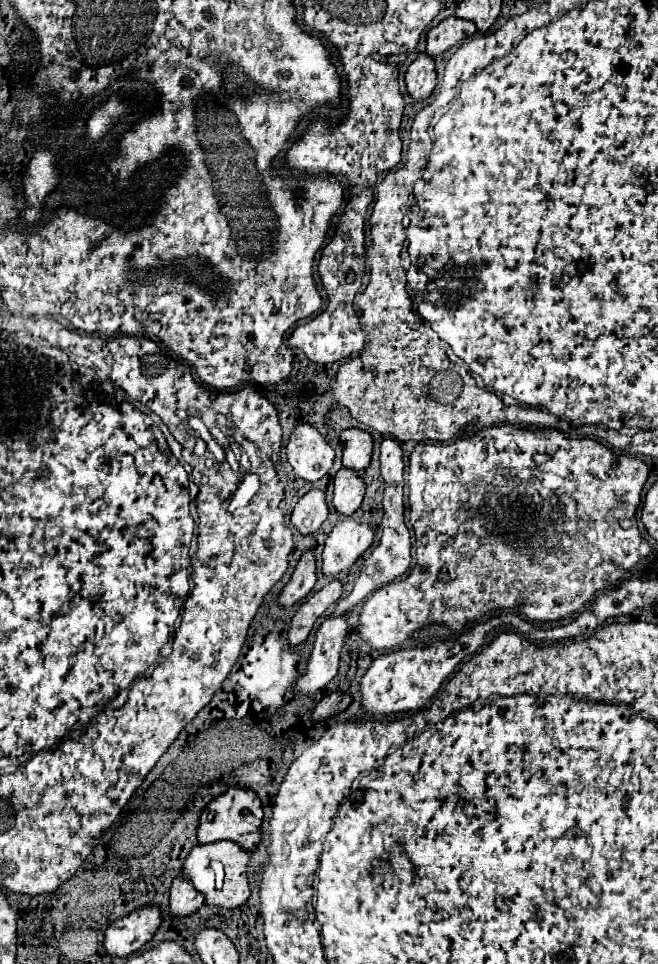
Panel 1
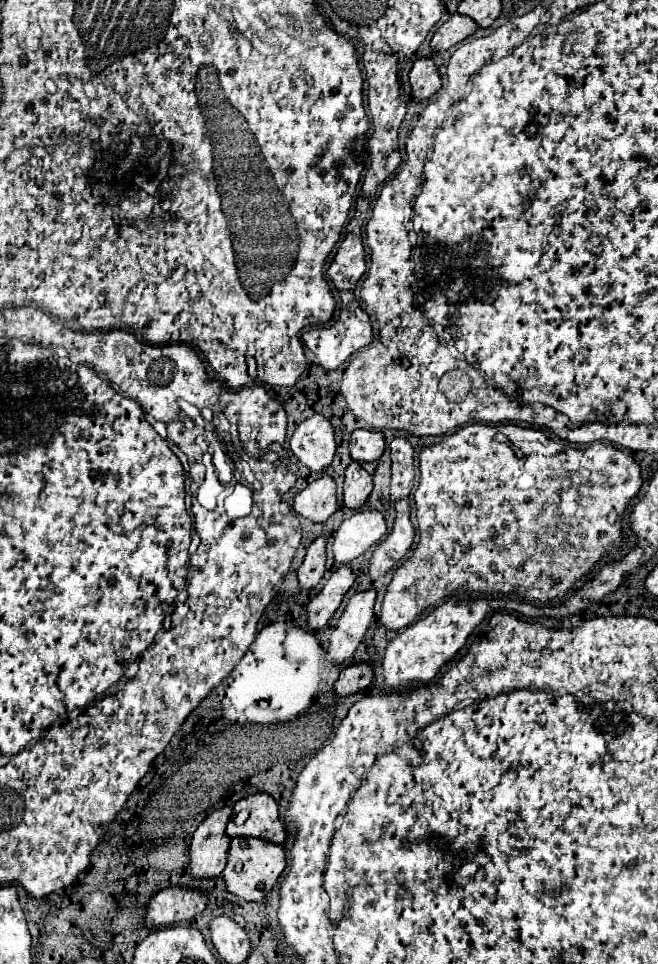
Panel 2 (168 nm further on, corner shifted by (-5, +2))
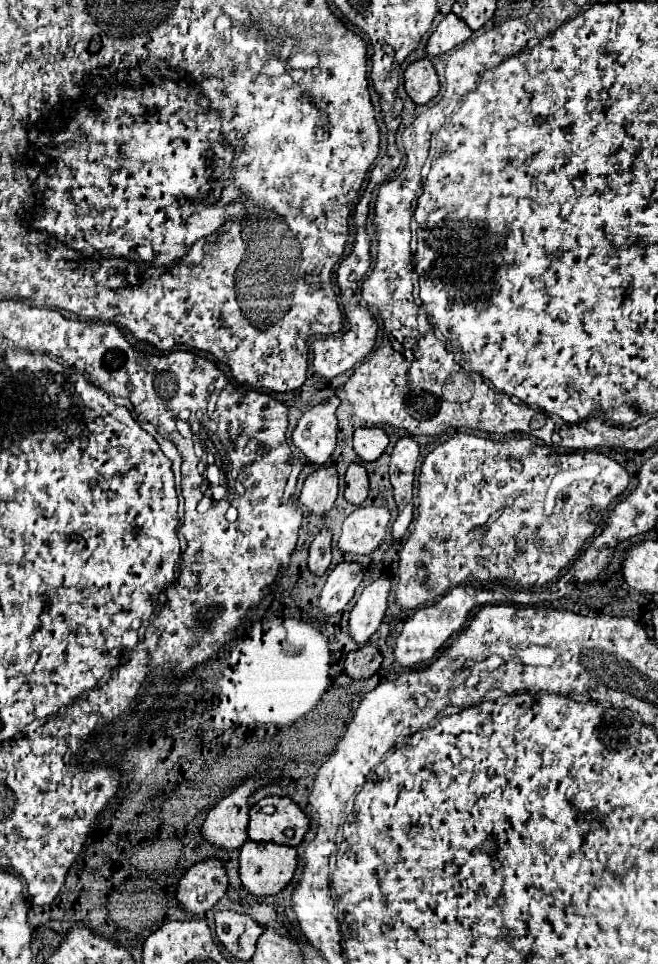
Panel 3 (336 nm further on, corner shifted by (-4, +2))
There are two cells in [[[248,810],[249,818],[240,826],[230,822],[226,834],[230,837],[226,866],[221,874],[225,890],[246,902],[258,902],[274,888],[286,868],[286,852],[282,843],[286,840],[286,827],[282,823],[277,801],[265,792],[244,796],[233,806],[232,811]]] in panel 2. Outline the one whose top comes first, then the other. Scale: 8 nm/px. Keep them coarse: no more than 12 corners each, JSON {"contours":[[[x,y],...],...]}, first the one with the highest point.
{"contours":[[[265,792],[244,796],[232,811],[248,810],[230,838],[282,845],[286,827],[277,801]],[[230,838],[225,890],[258,902],[286,868],[282,845]]]}

